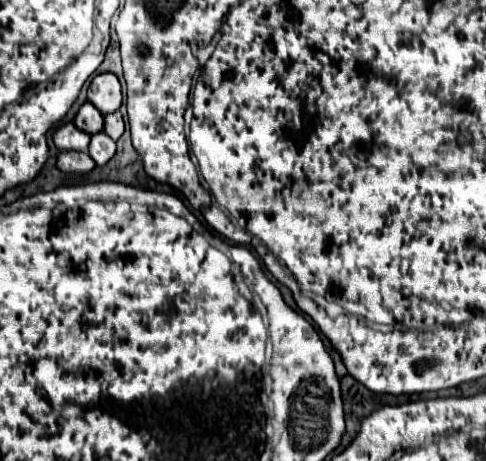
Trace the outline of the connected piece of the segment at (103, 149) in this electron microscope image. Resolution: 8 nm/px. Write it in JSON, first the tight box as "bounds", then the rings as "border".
{"bounds":[90,133,116,167],"border":[[[98,133],[98,135],[92,135],[92,141],[90,141],[90,157],[96,161],[98,167],[106,165],[114,153],[116,153],[116,143],[106,135],[106,133]]]}

